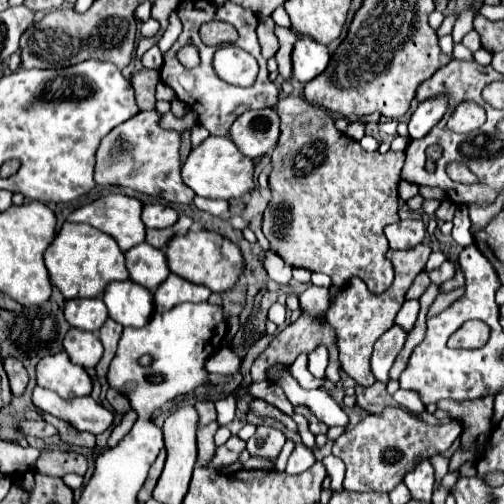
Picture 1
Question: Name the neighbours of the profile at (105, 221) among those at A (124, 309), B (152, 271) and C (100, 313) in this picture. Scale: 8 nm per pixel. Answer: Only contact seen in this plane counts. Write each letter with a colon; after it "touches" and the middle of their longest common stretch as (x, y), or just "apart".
A: apart
B: touches (133, 246)
C: apart

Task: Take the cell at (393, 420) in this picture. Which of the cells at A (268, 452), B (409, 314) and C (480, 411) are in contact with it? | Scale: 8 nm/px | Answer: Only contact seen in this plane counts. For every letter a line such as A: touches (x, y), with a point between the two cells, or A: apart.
A: apart
B: apart
C: touches (461, 424)

